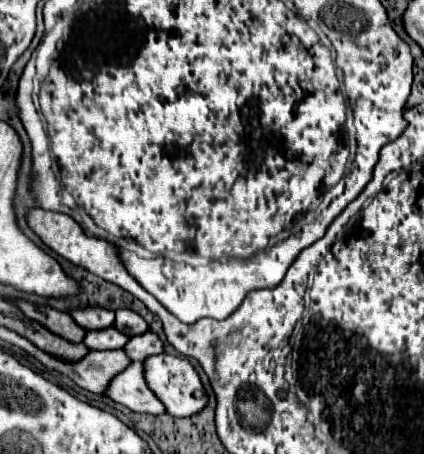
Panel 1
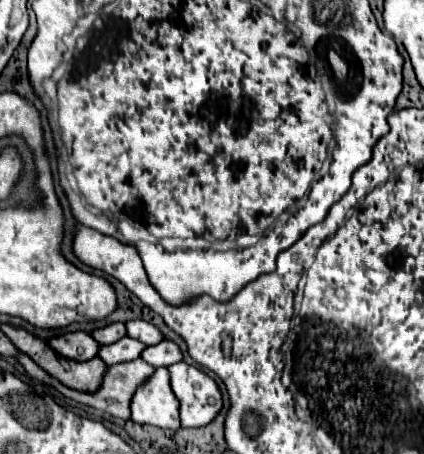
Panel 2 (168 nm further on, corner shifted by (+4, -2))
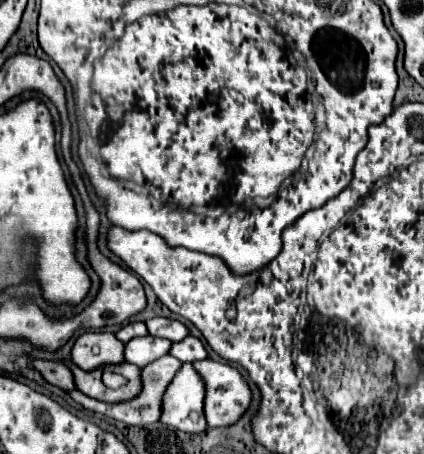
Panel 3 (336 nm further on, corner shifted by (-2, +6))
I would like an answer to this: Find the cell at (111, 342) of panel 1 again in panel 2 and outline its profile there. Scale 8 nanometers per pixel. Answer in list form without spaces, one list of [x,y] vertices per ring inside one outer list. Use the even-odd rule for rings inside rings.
[[[122,338],[110,346],[102,346],[102,352],[98,352],[98,356],[108,364],[122,364],[122,362],[132,362],[138,360],[142,350],[146,348],[146,344],[134,340],[134,338]]]

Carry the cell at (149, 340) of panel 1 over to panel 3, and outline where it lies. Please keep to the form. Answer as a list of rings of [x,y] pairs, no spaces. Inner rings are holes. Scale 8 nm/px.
[[[188,334],[184,340],[172,344],[170,356],[176,356],[180,362],[194,362],[194,360],[204,360],[206,350],[204,350],[202,342],[196,336]]]

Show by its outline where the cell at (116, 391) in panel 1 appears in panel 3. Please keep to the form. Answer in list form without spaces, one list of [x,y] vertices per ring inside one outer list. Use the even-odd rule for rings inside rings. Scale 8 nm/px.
[[[192,364],[180,366],[172,384],[164,390],[160,404],[160,420],[176,430],[198,434],[206,430],[206,420],[202,412],[204,382],[192,368]]]

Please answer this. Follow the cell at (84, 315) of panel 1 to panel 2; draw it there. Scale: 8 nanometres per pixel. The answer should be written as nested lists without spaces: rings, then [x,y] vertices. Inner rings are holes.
[[[114,322],[114,324],[106,326],[106,328],[94,330],[92,336],[94,336],[94,340],[98,340],[102,346],[106,346],[106,344],[114,344],[114,342],[118,342],[120,338],[126,336],[126,324],[122,324],[122,322]]]

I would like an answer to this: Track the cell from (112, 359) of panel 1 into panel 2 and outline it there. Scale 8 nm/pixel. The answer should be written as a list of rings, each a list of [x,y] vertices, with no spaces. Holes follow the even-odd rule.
[[[22,354],[20,364],[26,368],[26,372],[28,372],[30,376],[34,376],[34,378],[42,380],[44,384],[56,388],[62,396],[66,396],[66,398],[70,398],[70,400],[76,400],[76,402],[80,402],[80,404],[84,404],[84,406],[98,408],[98,410],[102,410],[102,412],[106,412],[106,414],[110,414],[110,416],[114,416],[114,418],[122,418],[122,420],[130,420],[130,402],[132,402],[134,392],[136,392],[138,386],[142,386],[142,384],[154,374],[154,370],[156,370],[152,364],[148,364],[148,362],[142,360],[142,358],[140,358],[140,360],[134,360],[134,362],[130,362],[130,364],[110,366],[108,372],[106,372],[106,380],[102,382],[102,388],[100,388],[98,392],[94,392],[94,394],[88,394],[88,392],[74,392],[74,390],[66,388],[66,386],[60,384],[56,378],[52,378],[48,372],[44,372],[42,368],[38,368],[38,366],[36,366],[30,358],[26,358],[24,354]]]

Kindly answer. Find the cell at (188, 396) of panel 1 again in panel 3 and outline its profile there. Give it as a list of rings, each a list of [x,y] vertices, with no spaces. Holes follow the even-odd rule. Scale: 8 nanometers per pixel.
[[[200,360],[194,362],[196,372],[204,380],[204,416],[208,426],[234,424],[250,404],[250,388],[242,374],[224,362]]]

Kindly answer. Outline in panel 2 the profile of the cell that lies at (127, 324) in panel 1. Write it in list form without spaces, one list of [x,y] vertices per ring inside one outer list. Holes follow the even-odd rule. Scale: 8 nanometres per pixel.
[[[130,320],[130,322],[126,322],[126,328],[128,328],[130,338],[136,338],[136,340],[148,344],[148,346],[154,346],[154,344],[164,340],[162,332],[146,320]]]

